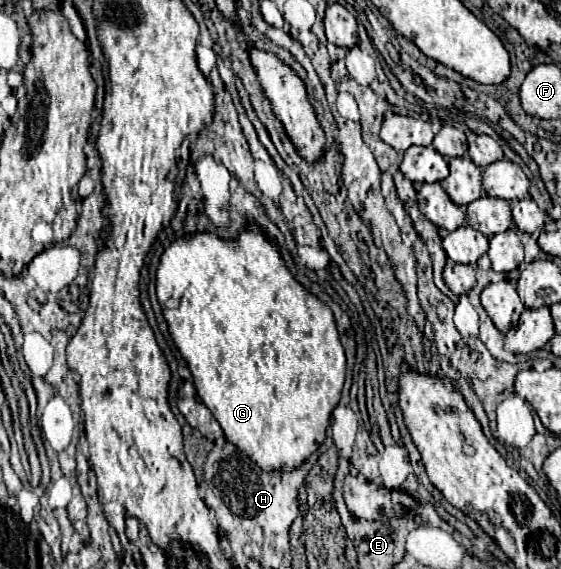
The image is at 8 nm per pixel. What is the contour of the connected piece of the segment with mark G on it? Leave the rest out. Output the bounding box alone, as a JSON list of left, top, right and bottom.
[156,226,346,472]

